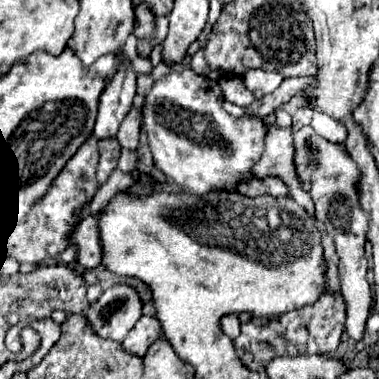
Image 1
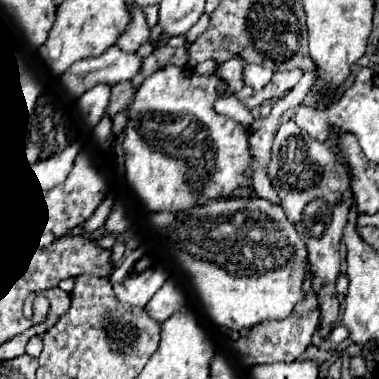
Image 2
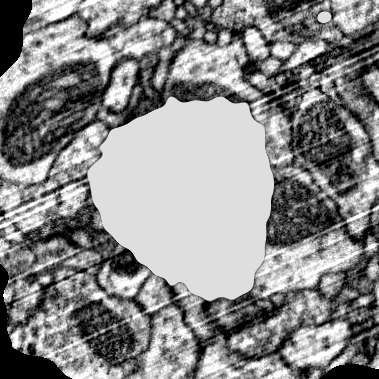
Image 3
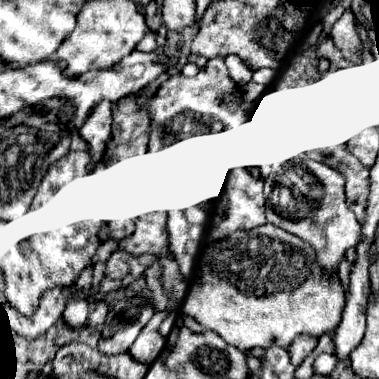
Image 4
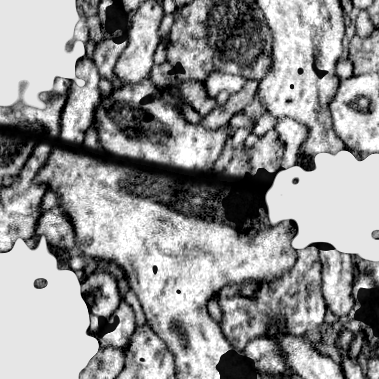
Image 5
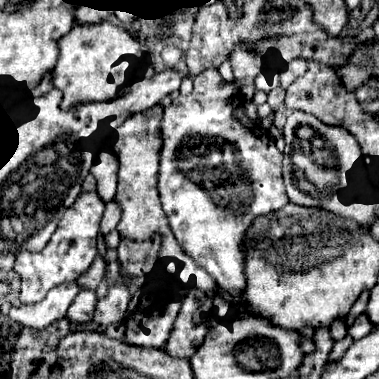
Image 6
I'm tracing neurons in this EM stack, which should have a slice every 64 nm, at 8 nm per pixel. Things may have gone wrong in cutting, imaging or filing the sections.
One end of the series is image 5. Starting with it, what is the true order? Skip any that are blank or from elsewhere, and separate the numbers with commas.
5, 1, 2, 3, 4, 6

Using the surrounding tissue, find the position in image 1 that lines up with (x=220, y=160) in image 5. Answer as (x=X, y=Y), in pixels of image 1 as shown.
(x=254, y=150)

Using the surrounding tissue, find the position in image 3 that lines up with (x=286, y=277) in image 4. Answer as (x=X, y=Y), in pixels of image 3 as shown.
(x=314, y=224)

